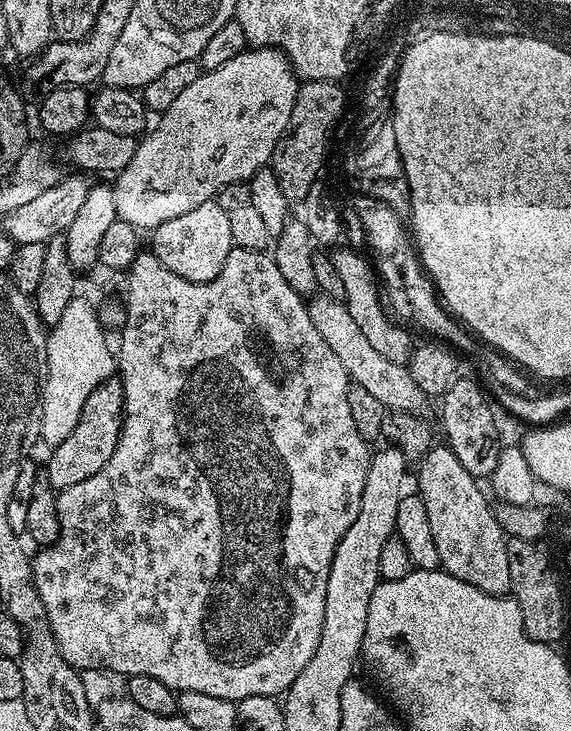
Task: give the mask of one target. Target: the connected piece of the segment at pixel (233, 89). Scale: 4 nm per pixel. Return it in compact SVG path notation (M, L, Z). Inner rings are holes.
M277 47L246 50L238 54L238 58L226 62L226 66L201 74L197 80L190 82L190 86L186 86L186 90L182 90L182 94L178 94L178 98L174 98L172 105L161 115L164 117L160 125L154 130L152 128L137 143L130 166L115 177L117 217L130 222L138 230L151 230L215 198L222 186L251 180L258 169L271 161L276 143L284 136L294 110L297 87L298 77L292 70L292 63Z

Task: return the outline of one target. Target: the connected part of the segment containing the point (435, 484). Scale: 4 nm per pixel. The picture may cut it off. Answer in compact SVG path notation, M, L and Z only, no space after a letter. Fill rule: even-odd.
M433 446L419 460L418 468L418 495L426 502L430 531L438 545L440 568L486 594L508 596L512 590L510 562L506 559L508 540L504 527L496 521L493 505L488 505L489 497L486 492L484 497L483 490L476 485L479 484L477 477L468 473L446 446Z

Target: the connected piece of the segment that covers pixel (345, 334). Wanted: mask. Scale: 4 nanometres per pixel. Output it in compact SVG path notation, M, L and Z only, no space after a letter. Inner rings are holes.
M316 294L307 301L307 306L310 322L314 322L314 330L322 334L322 342L326 342L326 346L330 346L330 350L338 357L338 362L342 362L351 383L364 387L372 397L378 398L385 410L415 413L421 411L420 407L426 404L426 397L422 390L418 390L414 378L410 378L407 367L398 362L390 362L390 358L378 354L378 350L370 346L344 301L335 301L334 298Z

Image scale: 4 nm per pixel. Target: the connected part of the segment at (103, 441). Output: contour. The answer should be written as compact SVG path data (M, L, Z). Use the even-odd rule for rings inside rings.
M113 378L102 382L86 398L82 406L82 414L78 414L78 426L70 430L70 435L58 445L51 449L48 456L48 481L50 486L57 490L75 486L78 482L86 482L106 462L110 462L110 454L114 454L114 446L118 446L120 428L124 424L124 387L121 386L119 379Z

